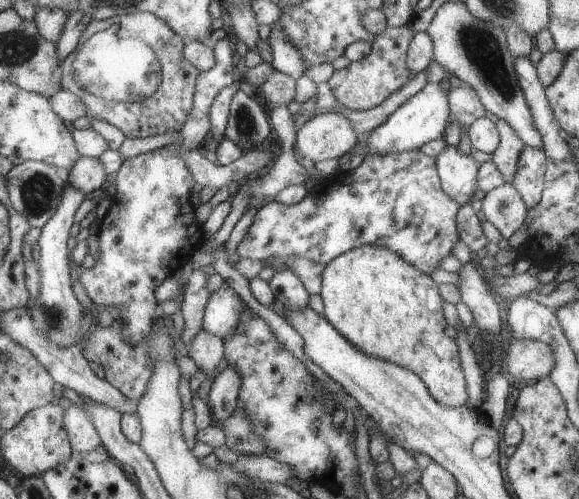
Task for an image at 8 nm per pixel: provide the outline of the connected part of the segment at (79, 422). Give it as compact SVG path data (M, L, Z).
M77 404L64 411L64 427L74 453L87 455L102 443L91 418Z

